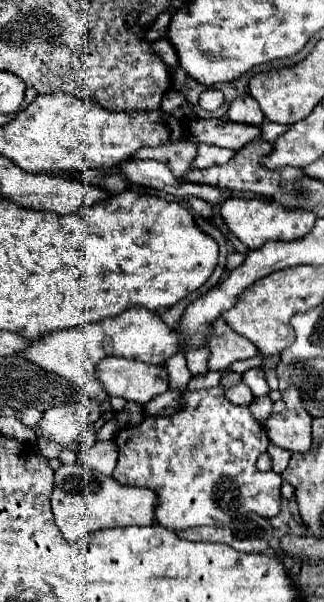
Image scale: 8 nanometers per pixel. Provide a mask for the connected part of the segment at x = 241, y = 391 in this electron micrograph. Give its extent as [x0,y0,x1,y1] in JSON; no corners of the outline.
[225,383,253,405]

